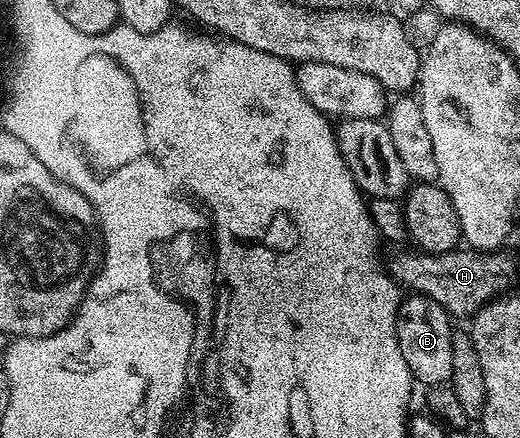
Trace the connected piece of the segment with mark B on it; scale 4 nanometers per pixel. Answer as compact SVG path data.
M412 294L401 299L400 309L396 315L396 333L398 346L402 349L402 358L410 366L410 374L417 385L444 386L451 381L454 370L454 331L453 317L438 302L423 294Z

